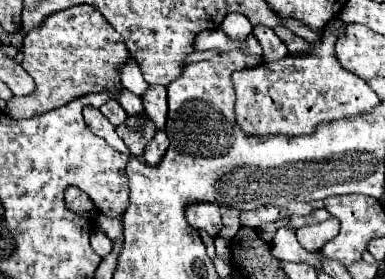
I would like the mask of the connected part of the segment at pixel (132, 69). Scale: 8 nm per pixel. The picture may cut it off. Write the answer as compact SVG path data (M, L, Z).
M129 58L129 64L125 64L125 68L121 70L121 84L137 96L141 96L149 88L149 84L141 78L141 70L137 62L133 62L133 58Z

